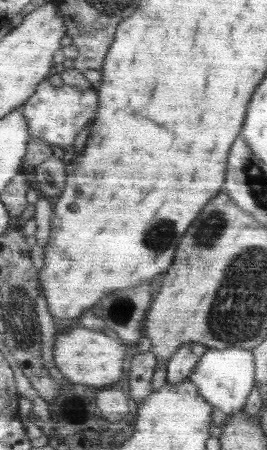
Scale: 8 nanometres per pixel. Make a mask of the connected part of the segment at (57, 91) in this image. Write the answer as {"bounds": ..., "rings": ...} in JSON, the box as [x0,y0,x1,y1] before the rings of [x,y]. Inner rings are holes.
{"bounds":[22,80,98,150],"rings":[[[44,80],[38,87],[38,92],[22,107],[30,121],[32,138],[48,140],[50,146],[59,145],[63,150],[74,146],[78,133],[86,126],[90,128],[96,119],[98,111],[98,92],[95,88],[76,88],[76,86],[63,85],[60,87],[50,85]]]}

